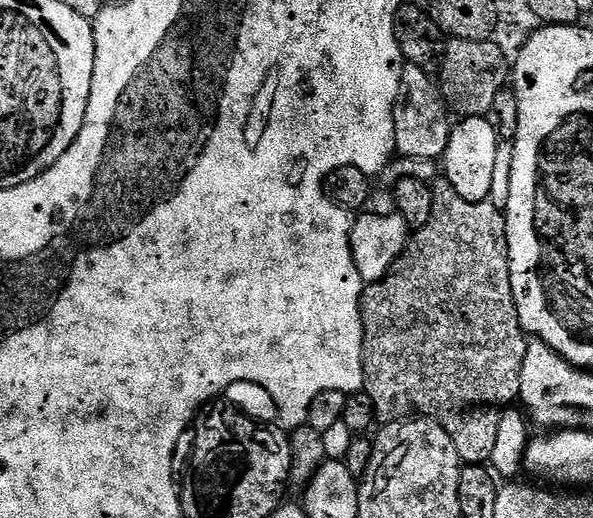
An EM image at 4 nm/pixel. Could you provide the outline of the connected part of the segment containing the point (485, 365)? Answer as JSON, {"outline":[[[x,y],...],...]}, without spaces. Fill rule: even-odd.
{"outline":[[[446,178],[438,179],[431,187],[433,213],[427,224],[418,228],[408,238],[407,248],[403,250],[399,260],[391,266],[387,276],[376,283],[366,284],[363,288],[363,390],[369,397],[373,397],[375,417],[380,424],[406,421],[414,415],[431,419],[437,425],[441,425],[441,429],[445,429],[449,437],[453,437],[453,445],[457,445],[457,453],[464,464],[487,465],[490,464],[493,449],[497,445],[497,425],[501,425],[503,412],[514,404],[511,402],[519,399],[521,365],[525,365],[529,339],[519,325],[517,305],[513,301],[506,214],[489,201],[482,203],[465,201]]]}

